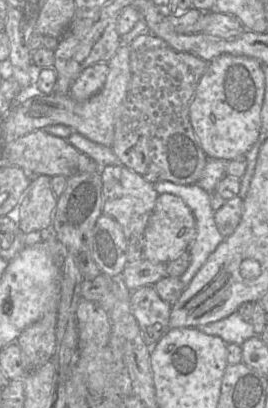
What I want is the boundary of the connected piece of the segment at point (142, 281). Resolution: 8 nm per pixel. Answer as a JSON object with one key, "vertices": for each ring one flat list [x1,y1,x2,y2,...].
{"vertices":[[146,258,133,263,128,262,121,274,121,278,129,290,154,285,167,276,166,264,152,262]]}

